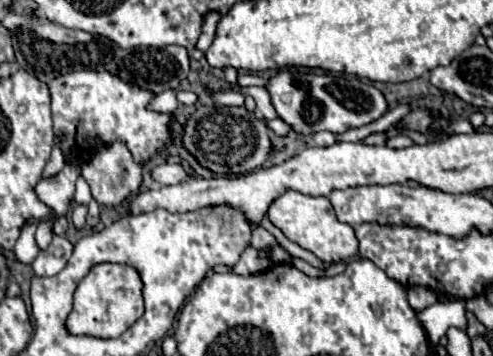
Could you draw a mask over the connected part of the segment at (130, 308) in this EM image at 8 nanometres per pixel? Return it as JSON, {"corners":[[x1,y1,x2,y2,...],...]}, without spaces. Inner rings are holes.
{"corners":[[99,263,93,265,73,293,73,309,67,317,67,331,71,335,89,335,99,339,113,339,125,333,143,315,143,281,129,265]]}

